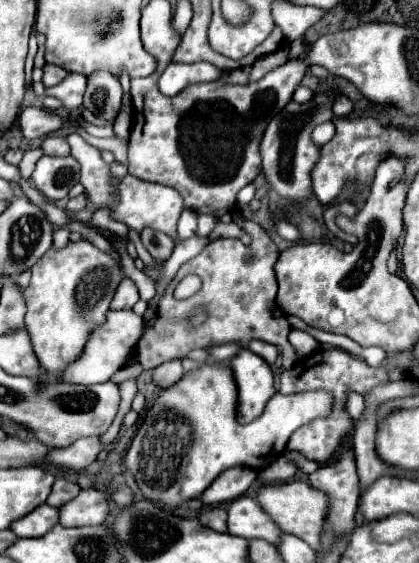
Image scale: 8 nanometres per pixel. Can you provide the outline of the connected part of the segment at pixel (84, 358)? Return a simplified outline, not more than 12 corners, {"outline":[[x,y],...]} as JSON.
{"outline":[[108,311],[60,381],[108,381],[144,335],[134,311]]}

